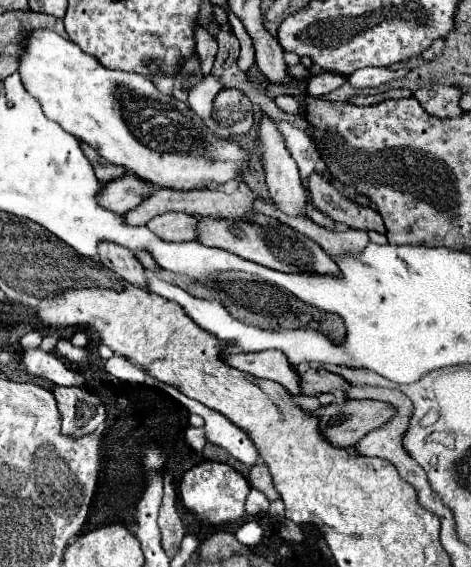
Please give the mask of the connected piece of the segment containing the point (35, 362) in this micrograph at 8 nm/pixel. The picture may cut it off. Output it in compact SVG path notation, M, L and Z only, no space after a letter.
M40 348L24 352L26 370L34 376L50 380L56 386L82 386L84 378L78 372L72 372L54 352L44 352Z

